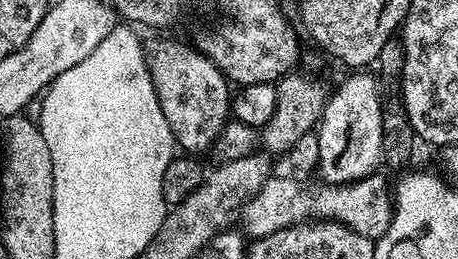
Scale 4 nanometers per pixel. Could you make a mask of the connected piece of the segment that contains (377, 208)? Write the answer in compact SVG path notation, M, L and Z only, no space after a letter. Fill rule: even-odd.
M379 173L369 174L357 182L299 186L292 178L269 176L258 192L247 202L238 215L239 229L249 239L265 238L274 232L289 230L309 220L341 222L346 228L358 232L363 238L377 239L388 231L392 219L393 199L384 191Z

